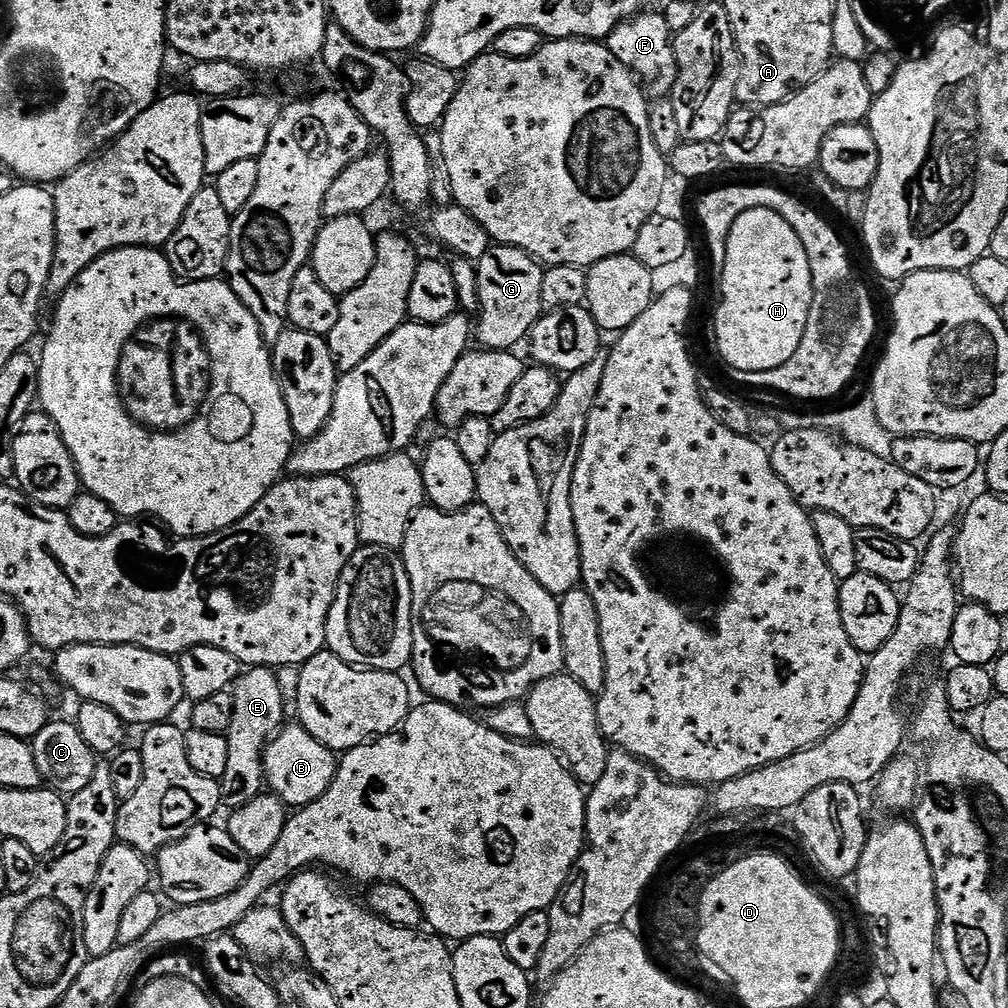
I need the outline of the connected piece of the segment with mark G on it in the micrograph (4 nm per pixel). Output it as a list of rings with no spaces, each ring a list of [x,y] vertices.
[[[493,246],[486,254],[482,254],[480,260],[475,261],[476,277],[478,278],[478,298],[480,307],[478,317],[474,324],[474,336],[481,340],[483,347],[488,350],[512,350],[520,339],[527,337],[532,331],[532,327],[540,321],[542,313],[545,311],[542,302],[542,278],[545,269],[539,260],[530,254],[526,254],[520,248],[509,248],[507,246]]]

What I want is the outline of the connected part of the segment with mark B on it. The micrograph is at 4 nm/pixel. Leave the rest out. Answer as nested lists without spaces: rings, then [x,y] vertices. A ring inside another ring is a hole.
[[[299,723],[290,724],[281,727],[264,748],[264,779],[271,795],[279,798],[289,809],[299,810],[313,804],[326,794],[326,790],[330,790],[330,782],[334,782],[336,777],[338,756]]]

